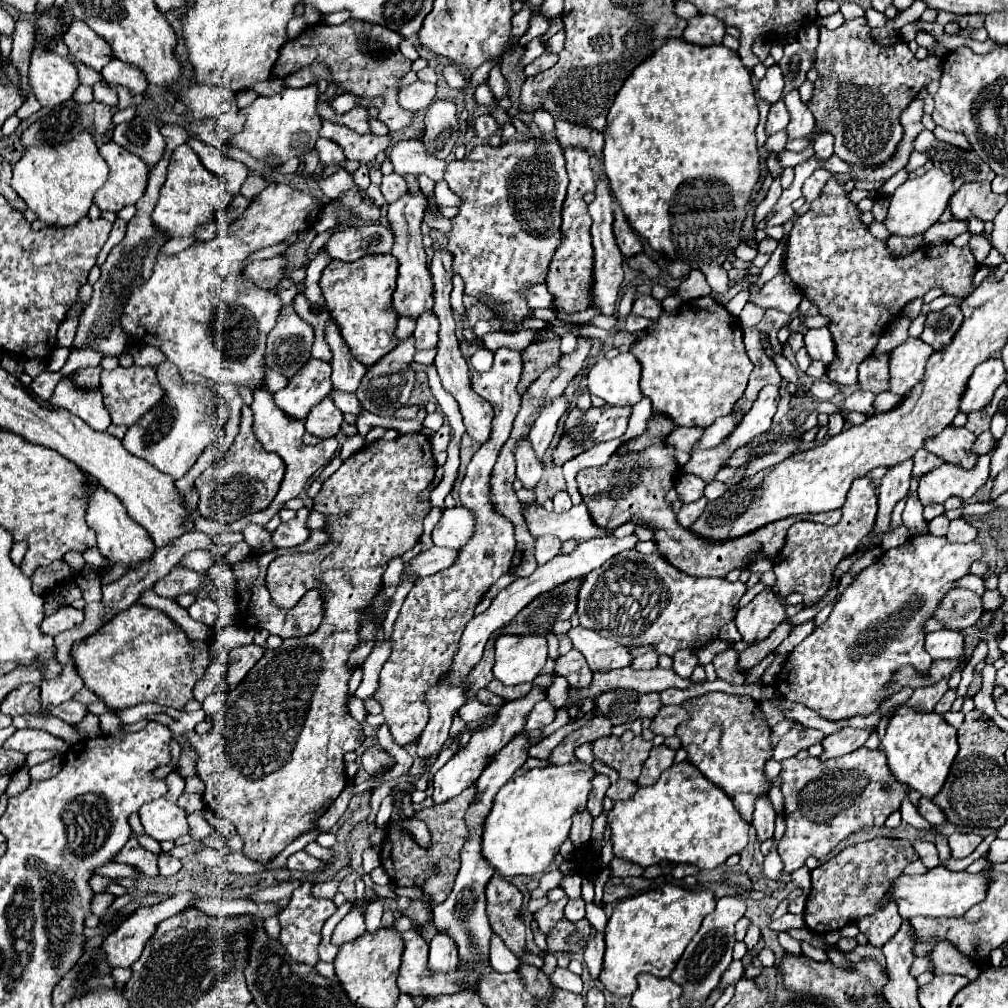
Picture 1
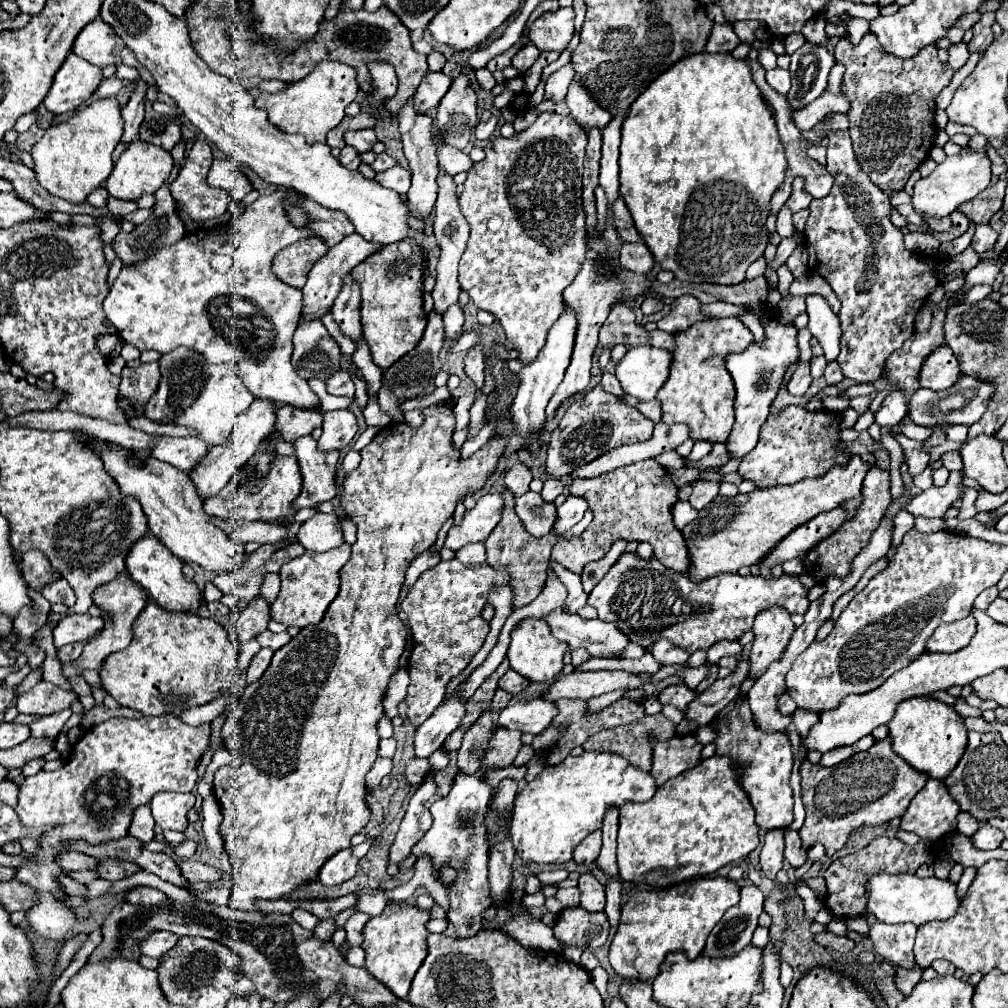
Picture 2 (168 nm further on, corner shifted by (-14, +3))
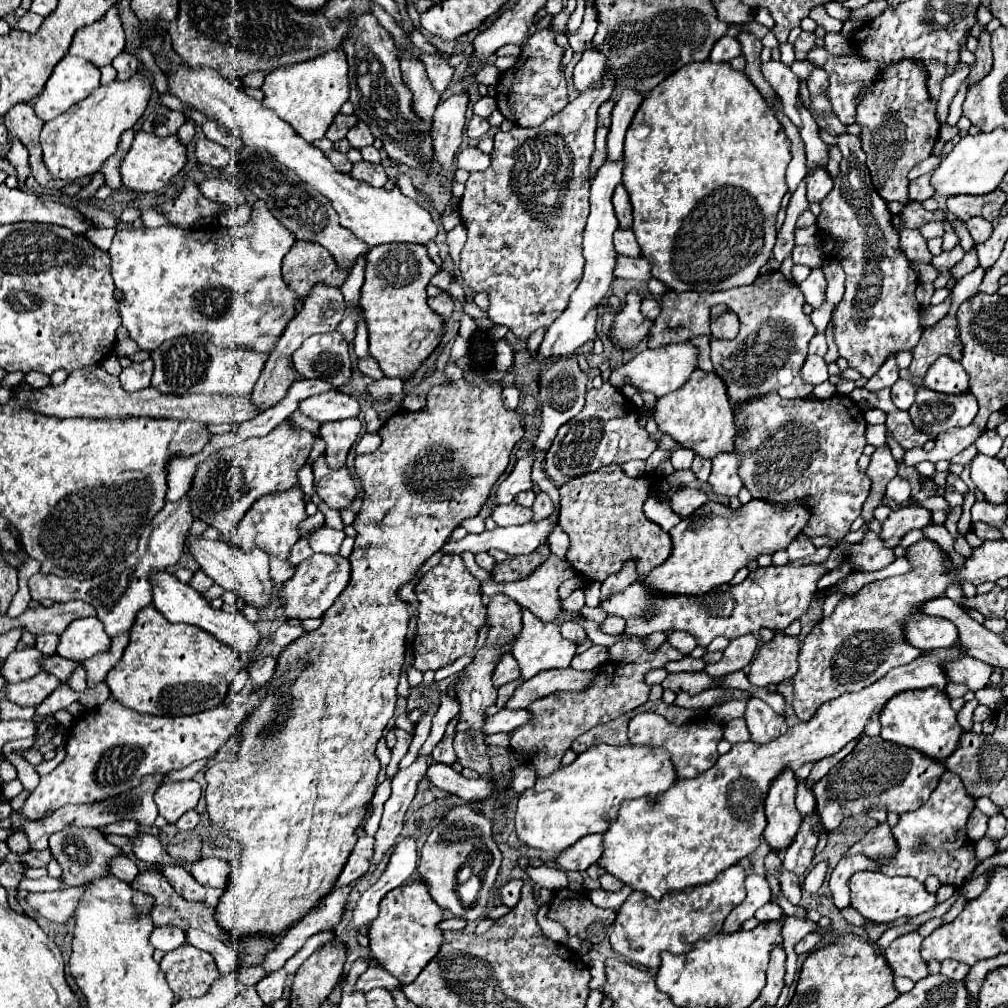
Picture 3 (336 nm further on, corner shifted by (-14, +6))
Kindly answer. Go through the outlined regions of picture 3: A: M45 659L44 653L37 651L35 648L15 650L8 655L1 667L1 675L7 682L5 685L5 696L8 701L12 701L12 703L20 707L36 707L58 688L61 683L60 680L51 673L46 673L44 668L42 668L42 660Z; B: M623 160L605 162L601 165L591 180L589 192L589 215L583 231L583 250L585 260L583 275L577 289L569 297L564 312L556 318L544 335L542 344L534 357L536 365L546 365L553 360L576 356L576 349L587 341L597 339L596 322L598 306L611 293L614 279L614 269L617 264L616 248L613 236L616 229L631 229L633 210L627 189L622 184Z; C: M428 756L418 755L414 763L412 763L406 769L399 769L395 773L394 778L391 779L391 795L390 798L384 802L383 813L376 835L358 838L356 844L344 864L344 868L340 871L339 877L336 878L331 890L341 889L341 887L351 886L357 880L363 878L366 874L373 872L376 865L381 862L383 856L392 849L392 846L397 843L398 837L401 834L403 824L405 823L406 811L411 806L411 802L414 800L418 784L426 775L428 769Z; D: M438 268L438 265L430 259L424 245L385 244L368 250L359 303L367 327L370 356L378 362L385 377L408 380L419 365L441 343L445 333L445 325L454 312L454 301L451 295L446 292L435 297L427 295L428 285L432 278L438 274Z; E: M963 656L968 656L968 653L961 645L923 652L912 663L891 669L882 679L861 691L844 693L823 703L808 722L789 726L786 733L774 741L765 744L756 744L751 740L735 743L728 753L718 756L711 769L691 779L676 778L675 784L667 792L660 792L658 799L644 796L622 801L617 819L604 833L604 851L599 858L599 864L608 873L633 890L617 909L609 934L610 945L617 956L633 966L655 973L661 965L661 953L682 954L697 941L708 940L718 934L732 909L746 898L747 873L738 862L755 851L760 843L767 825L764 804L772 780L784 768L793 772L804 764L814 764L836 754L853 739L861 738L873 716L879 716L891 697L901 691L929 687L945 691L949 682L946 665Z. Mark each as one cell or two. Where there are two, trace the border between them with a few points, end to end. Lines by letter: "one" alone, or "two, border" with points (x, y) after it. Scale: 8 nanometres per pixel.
A: two, border (44, 672), (40, 671), (27, 679), (7, 684)
B: two, border (621, 184), (614, 190), (611, 198), (619, 227)
C: two, border (373, 836), (372, 859), (368, 869), (369, 872)
D: two, border (429, 297), (426, 300), (427, 304), (445, 324)
E: two, border (737, 864), (724, 868), (709, 882), (666, 892), (657, 900), (643, 891), (633, 890)

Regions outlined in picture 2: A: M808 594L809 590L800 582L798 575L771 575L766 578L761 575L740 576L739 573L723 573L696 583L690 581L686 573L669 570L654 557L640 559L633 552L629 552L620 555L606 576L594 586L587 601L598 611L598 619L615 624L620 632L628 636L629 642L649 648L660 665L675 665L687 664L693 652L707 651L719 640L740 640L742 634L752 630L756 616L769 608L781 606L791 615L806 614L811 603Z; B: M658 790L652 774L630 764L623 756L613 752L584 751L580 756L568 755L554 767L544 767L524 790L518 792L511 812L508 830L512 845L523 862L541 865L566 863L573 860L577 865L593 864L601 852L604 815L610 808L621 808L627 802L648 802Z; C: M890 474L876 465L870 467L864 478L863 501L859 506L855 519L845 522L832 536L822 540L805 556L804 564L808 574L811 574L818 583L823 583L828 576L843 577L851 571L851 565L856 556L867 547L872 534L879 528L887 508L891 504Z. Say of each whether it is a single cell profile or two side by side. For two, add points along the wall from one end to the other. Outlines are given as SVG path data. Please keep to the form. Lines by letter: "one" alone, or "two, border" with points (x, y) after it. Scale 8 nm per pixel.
A: two, border (650, 649), (658, 639), (664, 638), (682, 646), (690, 654)
B: two, border (600, 830), (592, 831), (573, 850), (572, 859)
C: one

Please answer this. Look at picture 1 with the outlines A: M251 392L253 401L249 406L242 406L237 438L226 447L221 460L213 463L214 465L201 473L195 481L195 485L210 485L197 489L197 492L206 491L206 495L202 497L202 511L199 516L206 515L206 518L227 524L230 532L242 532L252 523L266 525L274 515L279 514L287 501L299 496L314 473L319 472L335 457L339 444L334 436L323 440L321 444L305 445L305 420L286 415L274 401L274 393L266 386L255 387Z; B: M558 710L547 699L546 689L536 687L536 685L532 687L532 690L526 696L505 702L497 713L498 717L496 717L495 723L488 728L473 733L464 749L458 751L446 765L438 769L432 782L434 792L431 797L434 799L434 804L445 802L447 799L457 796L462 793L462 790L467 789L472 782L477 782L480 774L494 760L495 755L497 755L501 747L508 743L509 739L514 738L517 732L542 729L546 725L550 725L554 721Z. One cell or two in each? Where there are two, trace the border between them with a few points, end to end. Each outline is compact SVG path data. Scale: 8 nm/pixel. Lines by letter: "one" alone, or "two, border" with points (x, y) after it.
A: two, border (249, 405), (255, 438), (282, 459), (284, 473), (277, 493), (264, 509), (227, 524)
B: two, border (546, 698), (543, 698), (526, 716), (525, 729)

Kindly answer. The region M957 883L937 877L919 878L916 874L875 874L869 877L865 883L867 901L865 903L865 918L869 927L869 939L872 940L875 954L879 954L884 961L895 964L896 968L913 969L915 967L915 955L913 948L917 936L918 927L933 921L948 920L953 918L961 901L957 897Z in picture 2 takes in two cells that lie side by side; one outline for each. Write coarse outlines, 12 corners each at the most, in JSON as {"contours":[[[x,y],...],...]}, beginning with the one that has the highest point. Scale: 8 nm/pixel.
{"contours":[[[875,874],[865,915],[916,927],[953,918],[957,883]],[[865,916],[875,954],[896,968],[915,967],[918,927]]]}

